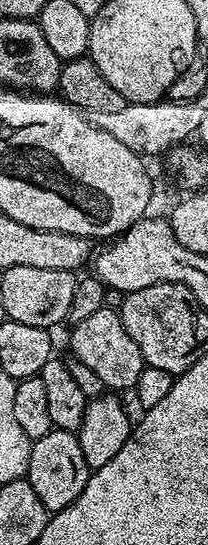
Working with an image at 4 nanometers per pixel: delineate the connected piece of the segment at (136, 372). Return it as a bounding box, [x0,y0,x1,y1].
[70,308,144,392]

